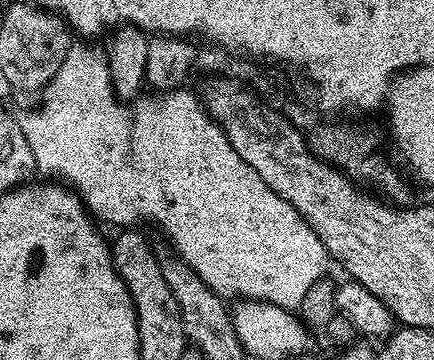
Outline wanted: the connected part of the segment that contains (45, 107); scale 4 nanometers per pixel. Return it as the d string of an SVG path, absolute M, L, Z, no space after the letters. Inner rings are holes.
M73 45L65 52L65 60L63 65L59 65L55 77L45 86L45 90L40 92L41 107L20 116L23 137L27 137L27 145L31 145L31 153L35 153L35 165L38 172L45 177L56 177L62 184L68 185L76 191L81 202L85 204L85 210L94 220L100 221L102 224L104 224L103 222L125 223L121 225L154 223L155 226L161 227L166 241L173 246L172 254L193 269L215 294L222 297L237 295L233 297L258 299L261 303L270 303L276 307L297 309L303 301L303 297L307 297L307 289L311 289L311 285L326 274L330 257L325 252L324 245L319 241L319 237L315 237L315 233L309 228L307 221L303 221L303 217L293 206L287 201L283 201L283 197L279 197L279 193L271 190L267 181L263 181L263 177L259 177L259 173L255 173L255 169L251 169L251 165L247 165L247 161L243 161L243 157L239 157L239 153L235 153L231 141L225 135L225 130L213 121L213 116L209 114L206 104L202 100L200 103L191 92L185 90L172 90L157 97L161 99L138 97L129 102L119 101L113 94L113 82L109 76L106 56L102 52L100 55L99 52L92 51L89 47Z

